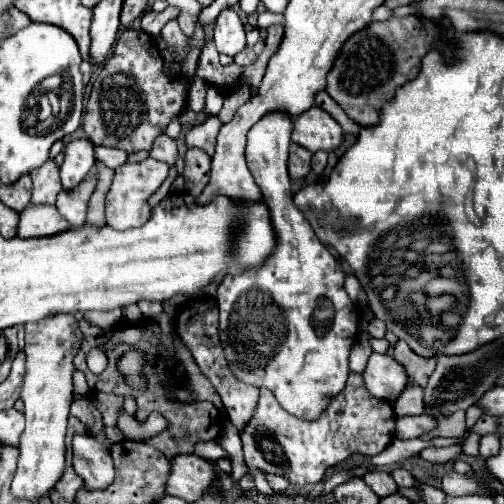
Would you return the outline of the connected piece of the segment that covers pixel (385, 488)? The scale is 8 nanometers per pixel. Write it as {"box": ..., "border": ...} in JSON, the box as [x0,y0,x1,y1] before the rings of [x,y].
{"box":[363,470,397,496],"border":[[[369,470],[363,474],[363,480],[371,486],[371,490],[377,496],[389,496],[397,492],[397,484],[391,480],[391,476],[387,472],[379,472],[379,470]]]}

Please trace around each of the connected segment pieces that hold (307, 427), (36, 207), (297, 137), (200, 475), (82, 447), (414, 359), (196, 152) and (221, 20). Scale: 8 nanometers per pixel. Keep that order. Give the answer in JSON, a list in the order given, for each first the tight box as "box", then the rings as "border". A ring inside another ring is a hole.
[{"box":[241,372,395,486],"border":[[[349,372],[347,384],[339,392],[339,396],[333,396],[333,400],[329,400],[327,408],[321,412],[321,416],[311,422],[291,416],[279,406],[273,392],[269,392],[267,388],[259,388],[257,408],[251,420],[241,430],[245,464],[249,468],[261,468],[265,472],[285,476],[289,482],[299,486],[321,482],[329,466],[341,464],[355,452],[369,456],[383,452],[393,438],[395,438],[393,406],[387,400],[377,400],[369,396],[369,392],[365,392],[361,374],[355,372]],[[263,438],[271,438],[275,444],[279,444],[281,452],[265,456],[265,452],[261,450]]]},{"box":[17,204,69,236],"border":[[[29,204],[19,214],[17,236],[53,236],[53,232],[63,232],[69,222],[51,204]]]},{"box":[293,106,343,152],"border":[[[313,106],[295,118],[293,142],[317,152],[317,150],[335,150],[343,140],[343,128],[337,120],[319,106]]]},{"box":[165,454,213,502],"border":[[[181,454],[171,460],[171,470],[165,482],[165,492],[181,500],[193,502],[207,488],[211,488],[213,470],[205,458],[195,454]]]},{"box":[73,436,115,490],"border":[[[91,436],[73,438],[73,468],[85,480],[87,490],[105,490],[115,478],[115,466],[109,450]]]},{"box":[393,340,437,388],"border":[[[399,340],[393,348],[393,358],[397,358],[401,362],[401,366],[407,370],[407,376],[411,382],[419,384],[421,388],[425,388],[431,372],[437,366],[437,358],[421,358],[417,356],[403,340]]]},{"box":[185,148,211,196],"border":[[[201,148],[187,150],[185,156],[185,190],[193,196],[199,196],[209,182],[209,164],[211,158]]]},{"box":[213,6,245,56],"border":[[[231,6],[223,8],[221,14],[217,16],[213,42],[219,54],[229,54],[229,56],[235,56],[245,48],[245,28],[241,18]]]}]

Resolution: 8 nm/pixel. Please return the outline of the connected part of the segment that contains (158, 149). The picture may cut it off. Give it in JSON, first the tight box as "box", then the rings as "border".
{"box":[149,132,177,166],"border":[[[165,132],[159,134],[159,136],[155,138],[153,148],[149,150],[149,156],[155,158],[155,160],[165,162],[165,164],[169,164],[169,166],[173,166],[175,160],[177,160],[177,144],[175,144],[175,140],[171,140]]]}

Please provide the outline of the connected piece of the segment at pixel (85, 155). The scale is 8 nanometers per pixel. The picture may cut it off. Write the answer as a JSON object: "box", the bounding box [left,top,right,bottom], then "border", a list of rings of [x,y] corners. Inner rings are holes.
{"box":[61,138,93,190],"border":[[[85,138],[71,140],[65,146],[65,162],[61,164],[61,184],[65,190],[79,186],[93,166],[93,144]]]}

